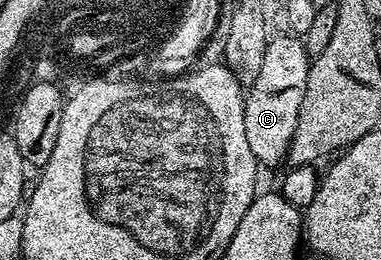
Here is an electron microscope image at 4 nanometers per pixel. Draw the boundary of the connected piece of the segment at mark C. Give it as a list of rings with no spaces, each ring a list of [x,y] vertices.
[[[294,35],[286,36],[272,36],[268,40],[261,71],[246,90],[243,103],[245,139],[249,139],[249,151],[253,151],[255,160],[263,167],[275,165],[288,156],[311,65],[307,48],[304,47],[302,40]]]

